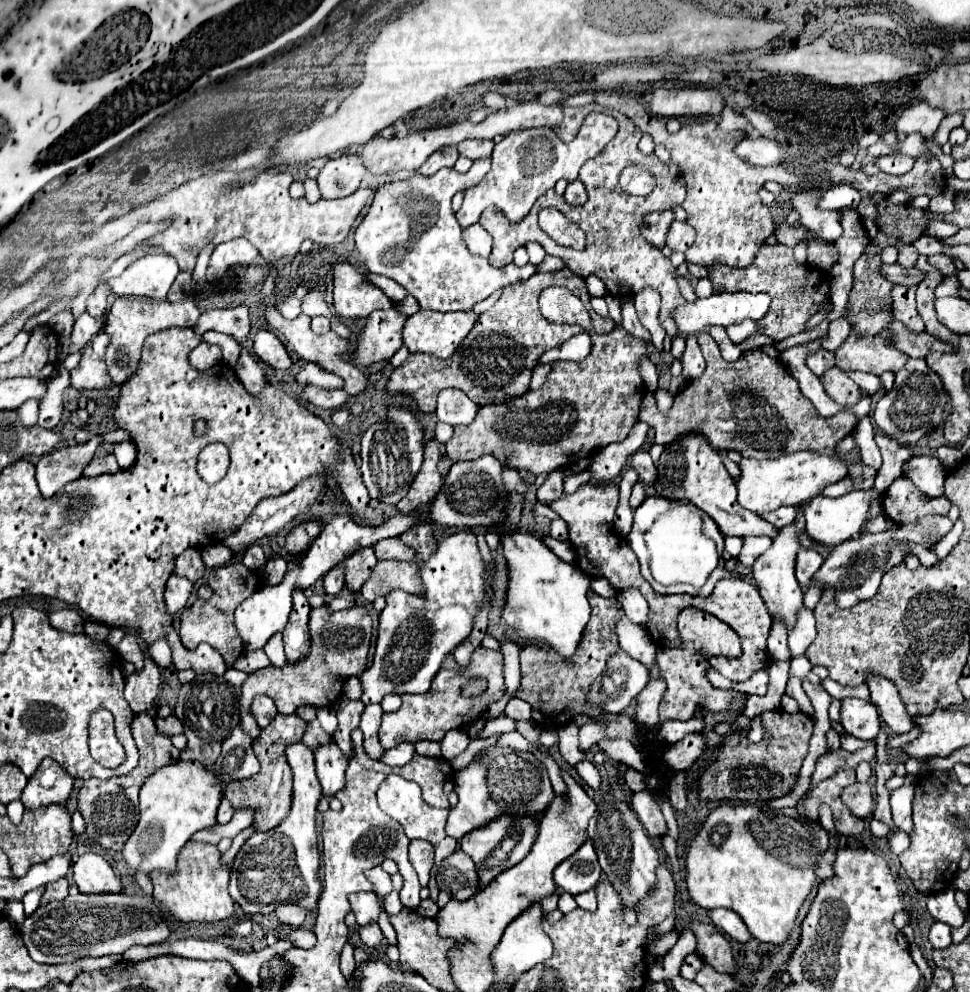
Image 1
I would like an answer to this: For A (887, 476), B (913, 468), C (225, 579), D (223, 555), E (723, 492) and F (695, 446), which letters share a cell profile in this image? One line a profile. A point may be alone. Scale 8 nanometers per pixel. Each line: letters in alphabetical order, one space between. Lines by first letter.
A
B
C
D
E F

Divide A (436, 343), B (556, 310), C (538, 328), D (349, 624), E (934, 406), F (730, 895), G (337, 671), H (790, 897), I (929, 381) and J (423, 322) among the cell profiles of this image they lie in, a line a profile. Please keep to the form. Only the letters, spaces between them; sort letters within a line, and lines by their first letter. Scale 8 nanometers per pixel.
A J
B
C
D G
E I
F H

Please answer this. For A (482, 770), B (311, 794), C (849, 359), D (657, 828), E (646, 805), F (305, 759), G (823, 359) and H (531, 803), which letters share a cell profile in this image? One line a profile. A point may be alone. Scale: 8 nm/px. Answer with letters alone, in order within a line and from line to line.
A H
B F
C
D E
G

